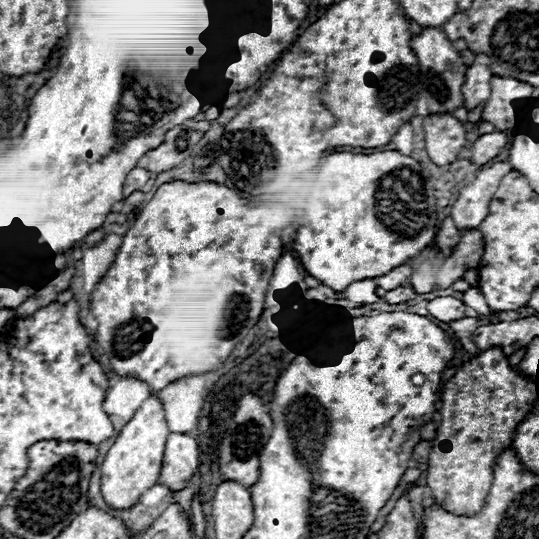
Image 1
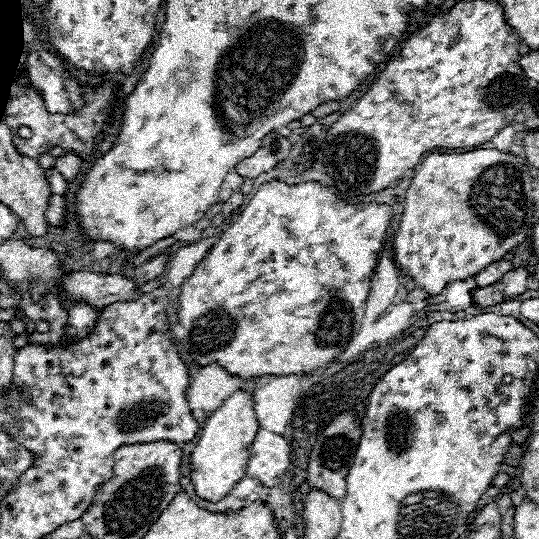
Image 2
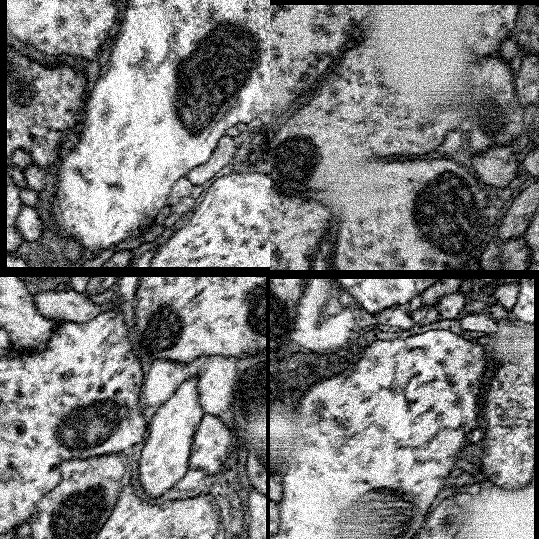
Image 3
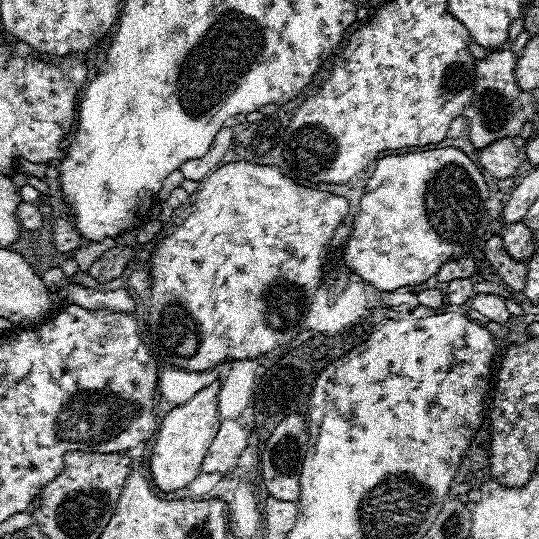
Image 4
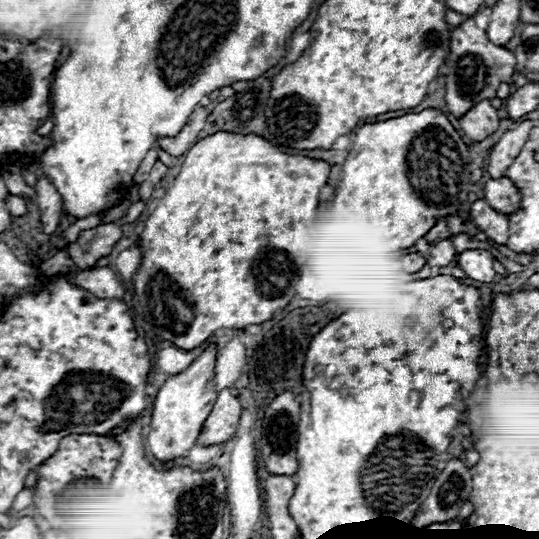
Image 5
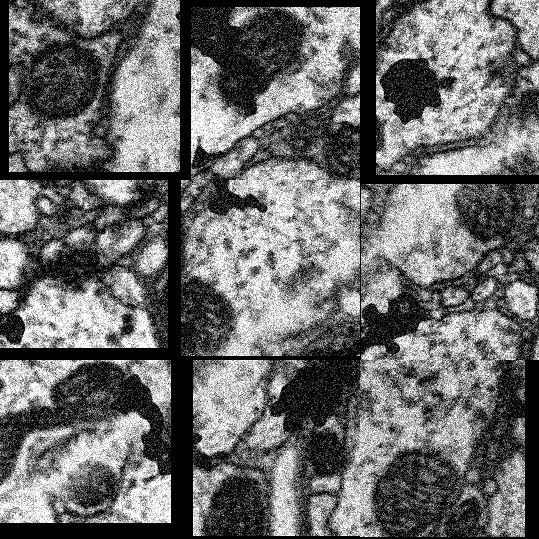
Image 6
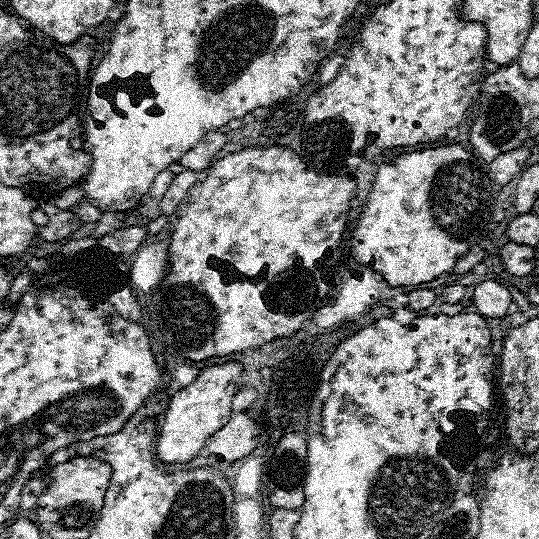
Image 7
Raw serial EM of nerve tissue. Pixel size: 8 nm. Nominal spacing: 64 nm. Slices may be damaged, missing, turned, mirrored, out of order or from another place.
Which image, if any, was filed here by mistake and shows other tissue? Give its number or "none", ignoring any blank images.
none

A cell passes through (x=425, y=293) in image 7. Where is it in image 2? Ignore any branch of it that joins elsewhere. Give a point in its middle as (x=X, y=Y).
(x=488, y=297)

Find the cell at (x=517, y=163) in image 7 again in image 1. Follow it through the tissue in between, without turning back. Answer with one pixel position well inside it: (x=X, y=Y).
(x=444, y=138)

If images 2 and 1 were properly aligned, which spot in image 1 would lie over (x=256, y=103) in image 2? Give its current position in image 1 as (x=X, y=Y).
(x=162, y=98)

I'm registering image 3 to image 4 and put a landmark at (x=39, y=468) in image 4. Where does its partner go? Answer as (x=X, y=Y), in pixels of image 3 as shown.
(x=34, y=478)

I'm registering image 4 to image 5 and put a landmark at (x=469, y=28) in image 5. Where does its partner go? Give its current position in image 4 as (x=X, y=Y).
(x=498, y=67)

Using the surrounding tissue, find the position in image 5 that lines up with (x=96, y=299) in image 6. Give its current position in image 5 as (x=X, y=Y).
(x=78, y=299)

